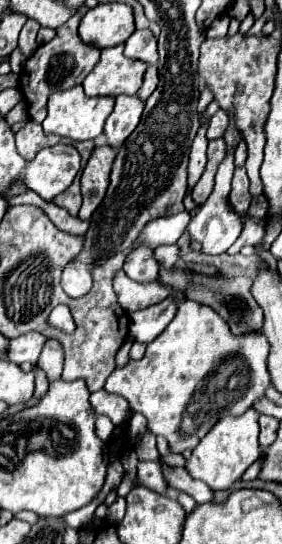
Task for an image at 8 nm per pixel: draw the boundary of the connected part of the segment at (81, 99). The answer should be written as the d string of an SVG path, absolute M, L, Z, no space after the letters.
M81 85L71 87L69 91L55 91L49 97L49 115L43 121L45 133L55 133L61 137L69 137L73 141L85 141L85 139L95 139L103 133L105 119L113 111L115 97L87 97Z

